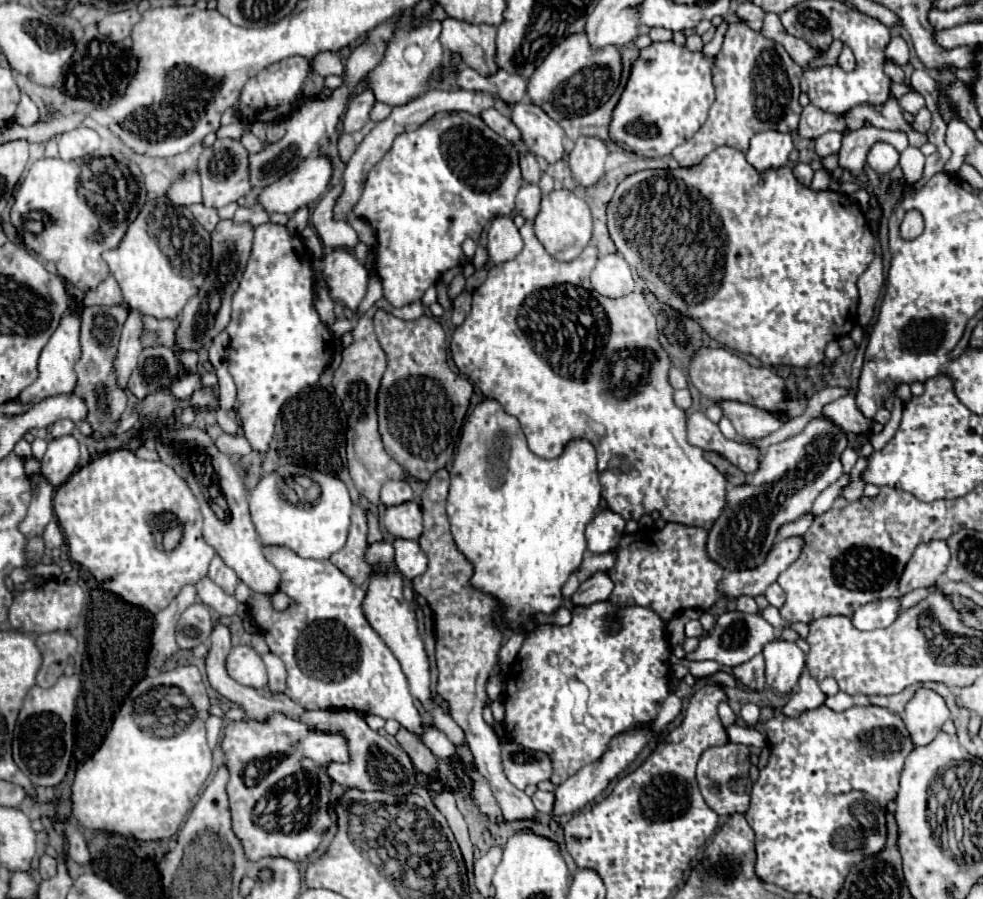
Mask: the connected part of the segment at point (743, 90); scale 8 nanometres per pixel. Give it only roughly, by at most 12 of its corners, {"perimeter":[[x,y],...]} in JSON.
{"perimeter":[[733,22],[715,58],[717,98],[685,168],[757,132],[799,126],[803,68]]}

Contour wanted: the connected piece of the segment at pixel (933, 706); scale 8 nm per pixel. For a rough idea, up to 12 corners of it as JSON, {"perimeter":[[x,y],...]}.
{"perimeter":[[919,688],[903,720],[913,744],[927,746],[949,710],[939,694]]}

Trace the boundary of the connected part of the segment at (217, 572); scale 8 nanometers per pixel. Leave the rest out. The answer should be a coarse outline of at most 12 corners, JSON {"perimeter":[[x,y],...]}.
{"perimeter":[[217,556],[207,574],[217,586],[235,594],[237,576]]}

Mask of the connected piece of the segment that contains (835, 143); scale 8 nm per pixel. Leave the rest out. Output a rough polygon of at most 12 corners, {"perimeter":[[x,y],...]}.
{"perimeter":[[827,132],[815,138],[815,152],[829,156],[839,152],[841,134]]}

